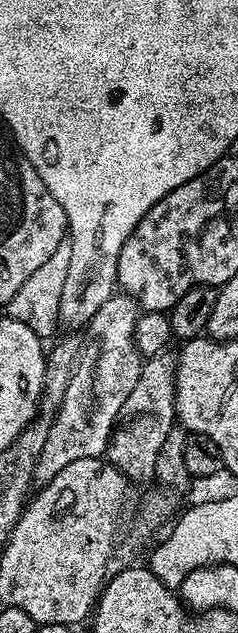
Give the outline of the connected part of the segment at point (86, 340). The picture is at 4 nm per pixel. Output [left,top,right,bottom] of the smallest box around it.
[34,292,143,483]

